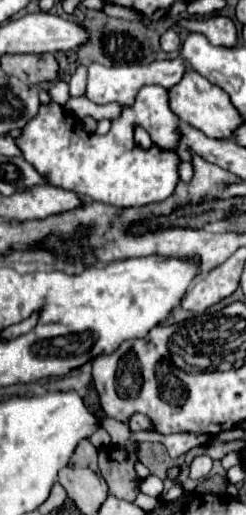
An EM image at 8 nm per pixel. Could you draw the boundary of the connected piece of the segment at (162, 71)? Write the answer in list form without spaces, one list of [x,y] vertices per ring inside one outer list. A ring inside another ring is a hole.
[[[181,57],[165,59],[165,61],[153,61],[149,65],[123,65],[123,67],[105,67],[99,63],[89,65],[89,79],[87,79],[87,91],[85,97],[97,105],[105,105],[111,101],[117,101],[121,105],[131,107],[135,103],[135,97],[141,87],[145,85],[161,85],[161,87],[173,87],[183,77],[183,71],[187,65]]]

